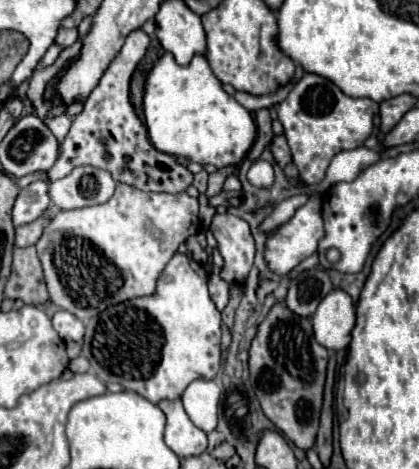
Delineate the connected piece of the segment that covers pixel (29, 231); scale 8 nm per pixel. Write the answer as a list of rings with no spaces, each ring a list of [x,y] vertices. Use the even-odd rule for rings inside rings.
[[[46,210],[38,220],[24,224],[20,228],[16,228],[16,246],[32,246],[38,242],[38,238],[44,232],[44,226],[52,220],[52,212]]]

